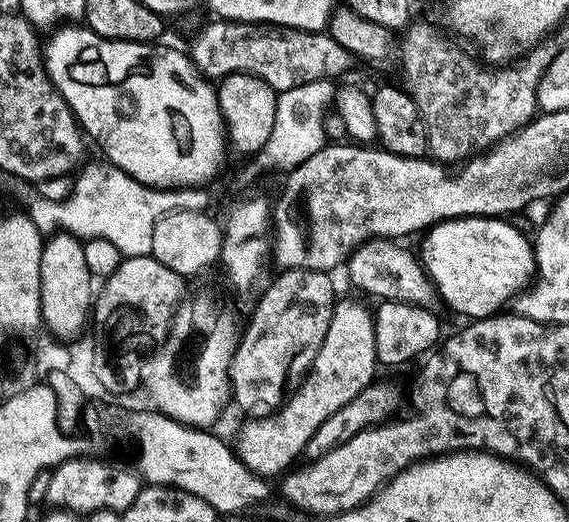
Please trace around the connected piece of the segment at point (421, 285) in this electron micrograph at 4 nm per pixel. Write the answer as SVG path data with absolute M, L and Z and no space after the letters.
M374 238L366 240L351 253L345 271L355 288L376 296L376 301L396 300L406 304L416 304L422 308L434 309L437 304L435 285L427 277L427 272L422 268L420 259L411 254L407 248L402 248L402 243L391 238Z

